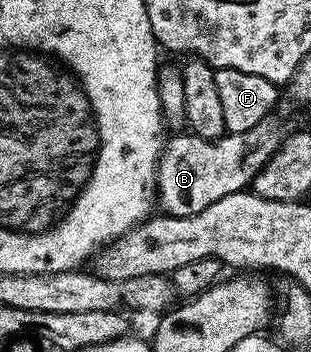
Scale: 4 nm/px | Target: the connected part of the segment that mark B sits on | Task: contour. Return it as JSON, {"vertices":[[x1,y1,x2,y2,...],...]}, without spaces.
{"vertices":[[268,117,256,128,252,128,243,134,225,133,218,139,201,139,191,132,178,134,174,139,167,141,162,147,162,156,158,160,158,188,156,202,163,206,166,214,177,218,184,216,196,216,196,212,204,212,208,204,216,204,224,196,234,194,237,190,247,189,254,181,254,175,264,164,278,151,278,145,284,137,284,129,275,117]]}

